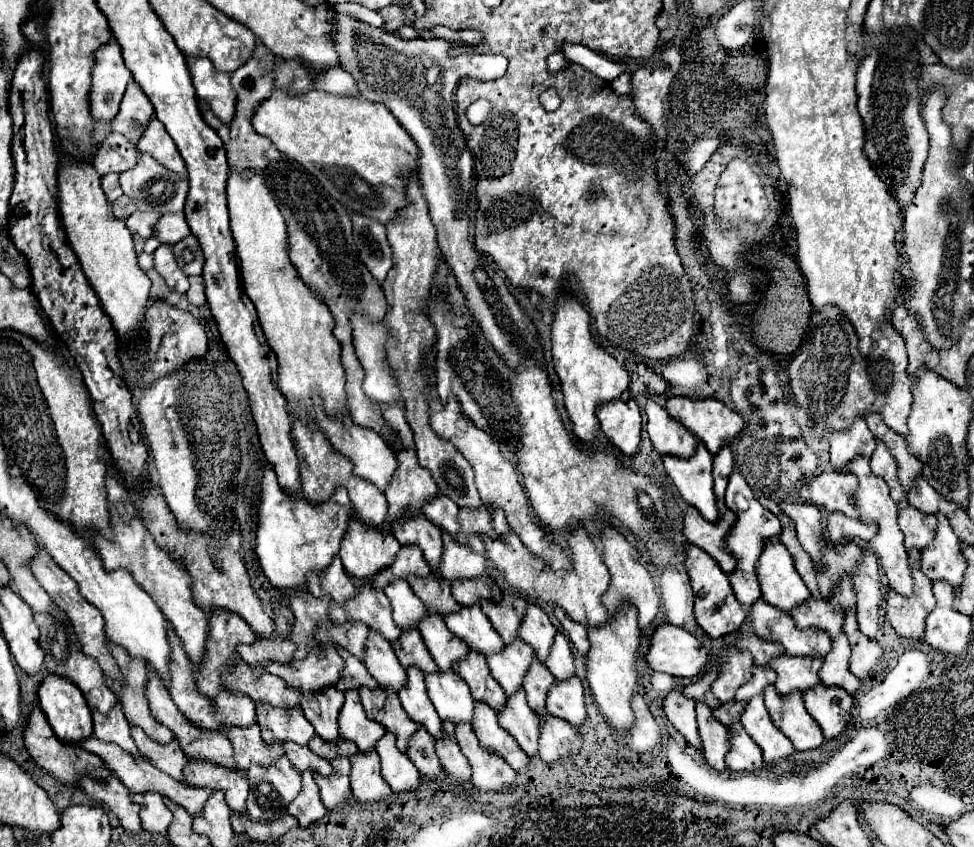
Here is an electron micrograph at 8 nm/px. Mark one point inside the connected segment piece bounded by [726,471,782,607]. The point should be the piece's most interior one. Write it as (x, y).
(753, 524)

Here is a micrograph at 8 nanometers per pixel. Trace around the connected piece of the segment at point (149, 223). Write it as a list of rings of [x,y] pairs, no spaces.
[[[134,211],[128,219],[126,219],[126,227],[132,231],[132,233],[138,233],[140,237],[148,239],[152,235],[152,229],[154,229],[154,223],[158,221],[158,213],[154,211]]]

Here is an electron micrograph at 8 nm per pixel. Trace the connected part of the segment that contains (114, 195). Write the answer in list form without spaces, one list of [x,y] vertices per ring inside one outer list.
[[[108,173],[102,177],[102,189],[108,197],[108,201],[114,201],[122,195],[122,189],[120,189],[120,183],[118,183],[118,173]]]

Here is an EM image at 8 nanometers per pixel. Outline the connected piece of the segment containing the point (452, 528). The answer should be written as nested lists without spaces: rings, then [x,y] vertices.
[[[438,495],[438,497],[432,497],[432,501],[426,501],[424,505],[424,515],[434,523],[438,525],[440,529],[452,533],[456,537],[460,525],[458,525],[458,505],[448,499],[446,495]]]

